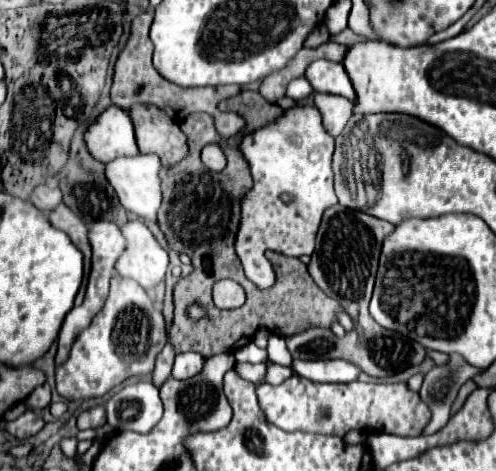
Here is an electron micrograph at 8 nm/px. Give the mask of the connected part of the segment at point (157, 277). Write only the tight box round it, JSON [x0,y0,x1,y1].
[115,220,169,290]

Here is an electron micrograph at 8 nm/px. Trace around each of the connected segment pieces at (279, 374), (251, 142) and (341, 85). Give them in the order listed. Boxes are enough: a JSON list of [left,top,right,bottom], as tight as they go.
[[265,364,293,384],[235,106,337,288],[305,60,357,102]]

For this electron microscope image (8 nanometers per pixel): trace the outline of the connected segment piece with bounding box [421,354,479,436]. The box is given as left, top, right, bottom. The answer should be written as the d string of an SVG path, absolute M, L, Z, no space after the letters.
M451 354L451 360L447 366L435 366L423 382L421 398L431 410L431 422L425 426L423 434L435 434L439 432L451 418L451 406L455 402L455 396L465 380L475 376L479 368L471 368L461 356Z

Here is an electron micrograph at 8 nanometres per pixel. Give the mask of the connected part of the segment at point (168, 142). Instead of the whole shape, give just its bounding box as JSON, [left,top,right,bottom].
[129,104,189,168]

